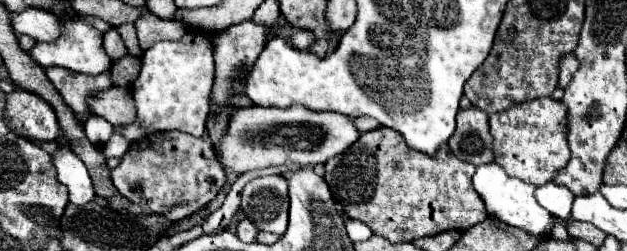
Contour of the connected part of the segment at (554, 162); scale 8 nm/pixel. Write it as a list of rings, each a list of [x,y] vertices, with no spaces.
[[[536,98],[522,102],[502,112],[494,112],[490,118],[490,134],[494,136],[496,164],[510,176],[542,186],[552,182],[556,172],[568,162],[566,142],[566,108],[552,98]]]

